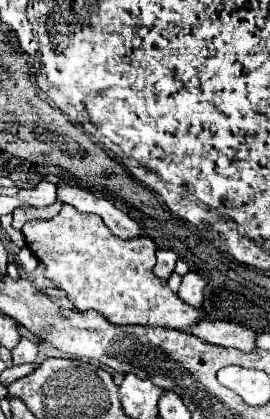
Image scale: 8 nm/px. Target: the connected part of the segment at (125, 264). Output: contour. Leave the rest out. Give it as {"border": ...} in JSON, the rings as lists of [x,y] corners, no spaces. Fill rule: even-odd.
{"border":[[[63,204],[61,212],[51,220],[29,220],[23,226],[27,248],[45,264],[45,276],[55,282],[55,286],[67,292],[67,298],[77,310],[97,310],[113,324],[145,324],[145,326],[163,326],[183,332],[191,332],[191,326],[205,318],[205,310],[189,306],[183,302],[169,286],[167,280],[161,280],[153,274],[155,266],[155,242],[151,238],[121,240],[109,232],[103,220],[95,214],[81,214],[75,206]]]}

